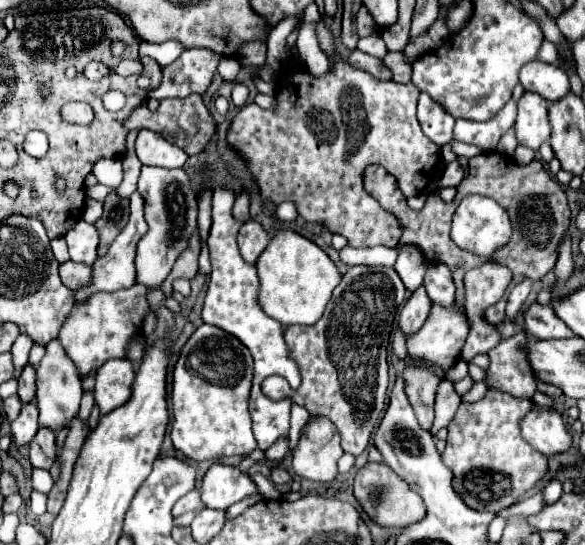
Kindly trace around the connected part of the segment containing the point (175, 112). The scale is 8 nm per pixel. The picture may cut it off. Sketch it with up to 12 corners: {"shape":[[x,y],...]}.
{"shape":[[195,96],[147,104],[125,120],[149,128],[171,144],[201,152],[215,120]]}

